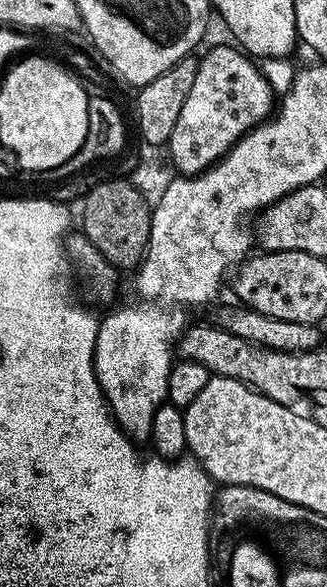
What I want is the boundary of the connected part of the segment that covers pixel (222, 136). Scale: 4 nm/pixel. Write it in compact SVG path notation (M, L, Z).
M214 45L206 54L201 54L196 83L192 83L192 91L184 102L180 116L176 118L176 128L173 129L168 142L168 161L170 165L172 163L178 168L177 172L183 177L195 177L197 173L203 173L217 161L221 161L222 156L244 134L261 125L275 112L276 93L274 97L274 89L270 86L269 79L254 66L257 64L241 48L230 45Z

